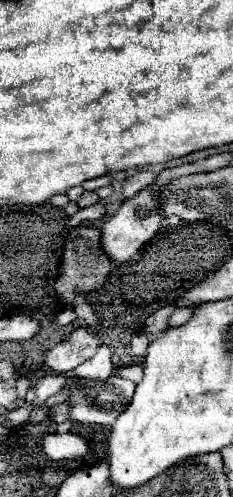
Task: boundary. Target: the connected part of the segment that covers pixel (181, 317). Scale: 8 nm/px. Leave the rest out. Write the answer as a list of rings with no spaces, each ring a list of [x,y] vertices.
[[[190,306],[190,308],[178,308],[178,310],[168,318],[168,326],[174,328],[174,326],[182,326],[182,324],[186,324],[186,322],[192,318],[192,312],[194,312],[192,306]]]

